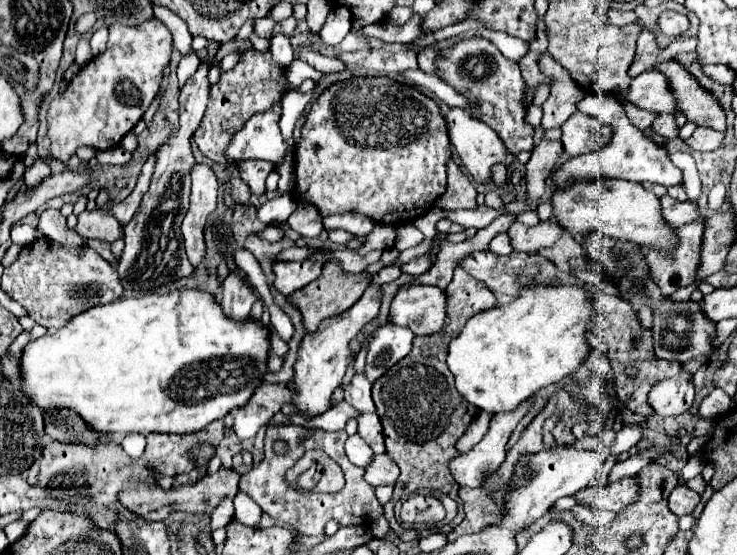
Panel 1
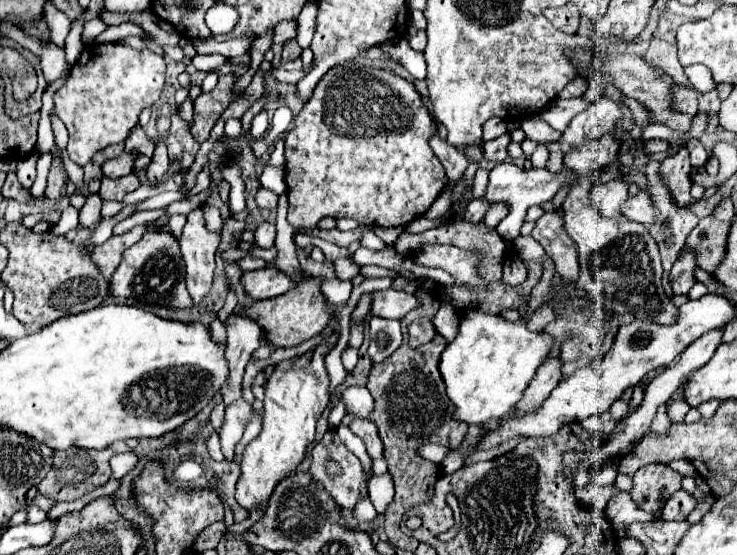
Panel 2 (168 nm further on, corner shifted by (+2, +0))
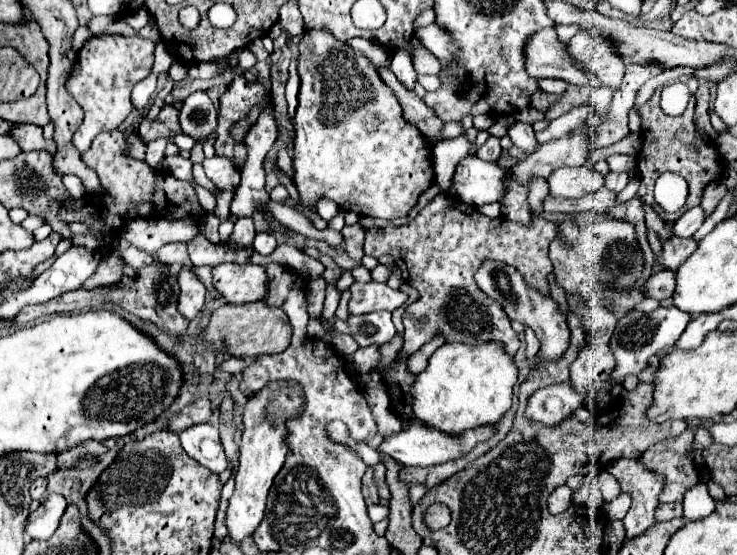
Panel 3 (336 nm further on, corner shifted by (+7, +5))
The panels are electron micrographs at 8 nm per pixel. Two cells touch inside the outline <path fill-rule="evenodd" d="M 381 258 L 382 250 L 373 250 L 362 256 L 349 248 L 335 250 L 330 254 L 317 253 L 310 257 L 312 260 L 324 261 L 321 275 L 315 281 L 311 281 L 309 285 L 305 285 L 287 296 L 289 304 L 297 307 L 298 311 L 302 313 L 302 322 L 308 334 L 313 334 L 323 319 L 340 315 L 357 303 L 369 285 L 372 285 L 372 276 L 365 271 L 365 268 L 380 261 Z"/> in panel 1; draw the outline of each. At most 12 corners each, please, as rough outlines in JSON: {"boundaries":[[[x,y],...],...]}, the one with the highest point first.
{"boundaries":[[[352,249],[315,254],[312,260],[339,260],[343,270],[361,273],[380,261],[382,250],[358,255]],[[339,260],[287,296],[308,334],[357,303],[372,285],[367,271]]]}

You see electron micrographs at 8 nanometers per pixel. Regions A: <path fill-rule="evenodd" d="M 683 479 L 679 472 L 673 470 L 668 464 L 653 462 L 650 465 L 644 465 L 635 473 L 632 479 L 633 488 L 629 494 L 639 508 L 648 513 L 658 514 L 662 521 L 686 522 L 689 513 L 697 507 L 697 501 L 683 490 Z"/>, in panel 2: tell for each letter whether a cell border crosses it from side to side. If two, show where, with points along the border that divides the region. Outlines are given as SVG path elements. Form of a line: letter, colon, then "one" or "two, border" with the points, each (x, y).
A: two, border (682, 488), (677, 490), (664, 503), (659, 514)

